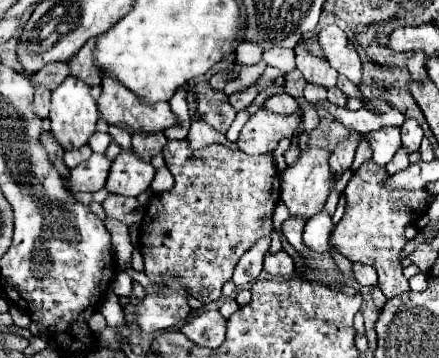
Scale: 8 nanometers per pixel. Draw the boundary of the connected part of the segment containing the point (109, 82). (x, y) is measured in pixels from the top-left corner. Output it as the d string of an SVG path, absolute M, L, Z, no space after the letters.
M102 74L98 110L108 124L130 128L130 132L158 132L176 124L168 102L146 104L116 78L110 78L110 74Z

